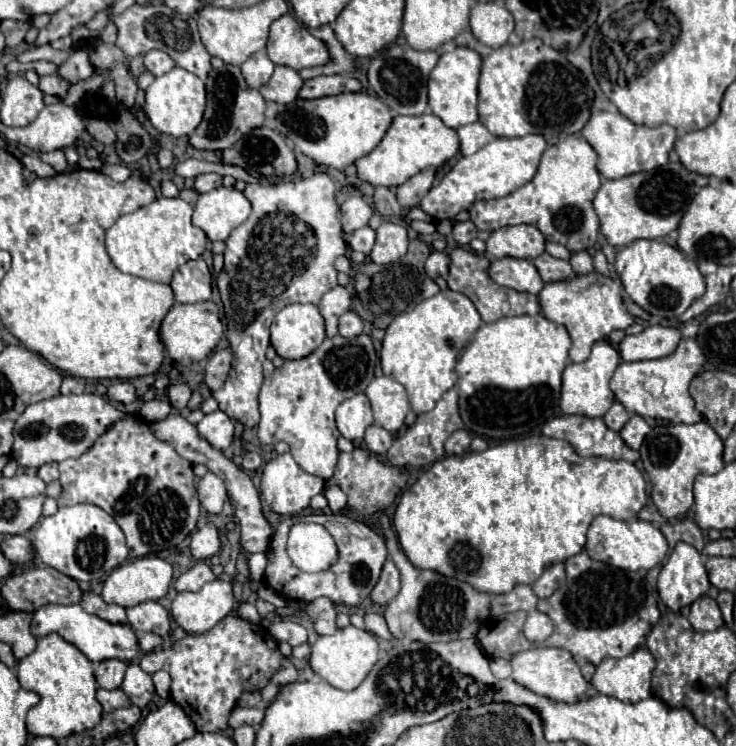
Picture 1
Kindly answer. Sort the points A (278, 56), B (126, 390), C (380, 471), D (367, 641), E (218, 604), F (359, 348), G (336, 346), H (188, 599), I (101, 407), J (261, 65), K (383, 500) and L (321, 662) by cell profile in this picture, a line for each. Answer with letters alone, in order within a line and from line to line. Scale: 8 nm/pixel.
A
B
C K
D L
E H
F G
I
J

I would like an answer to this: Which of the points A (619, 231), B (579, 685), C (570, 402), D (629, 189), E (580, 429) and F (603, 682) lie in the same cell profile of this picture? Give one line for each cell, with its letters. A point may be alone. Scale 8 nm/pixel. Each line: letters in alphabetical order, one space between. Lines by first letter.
A D
B
C
E
F

